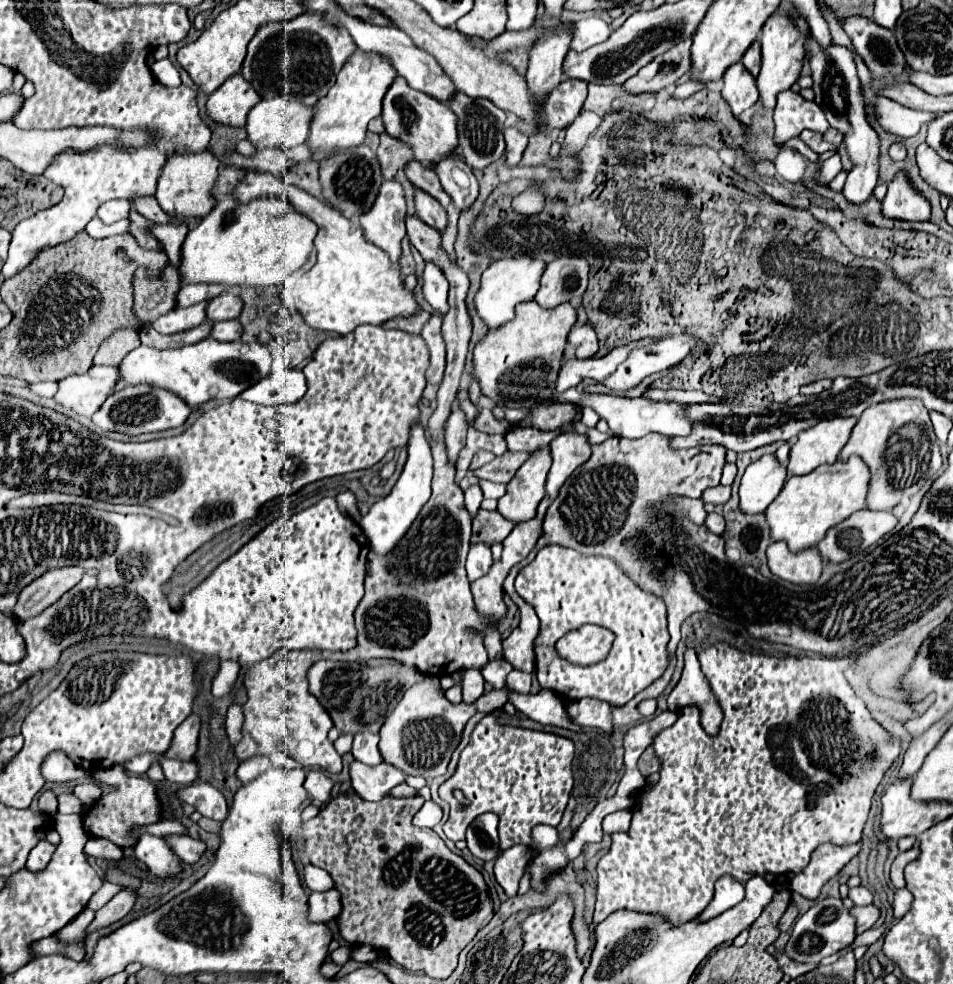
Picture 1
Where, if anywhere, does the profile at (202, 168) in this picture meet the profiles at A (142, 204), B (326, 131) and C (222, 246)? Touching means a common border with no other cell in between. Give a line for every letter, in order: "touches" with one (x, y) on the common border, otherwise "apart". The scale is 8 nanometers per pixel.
A: touches (163, 209)
B: apart
C: touches (212, 210)

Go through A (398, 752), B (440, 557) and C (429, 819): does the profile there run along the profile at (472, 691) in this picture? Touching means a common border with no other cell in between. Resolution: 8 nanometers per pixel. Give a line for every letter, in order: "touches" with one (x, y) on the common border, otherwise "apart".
A: touches (473, 701)
B: touches (472, 668)
C: apart

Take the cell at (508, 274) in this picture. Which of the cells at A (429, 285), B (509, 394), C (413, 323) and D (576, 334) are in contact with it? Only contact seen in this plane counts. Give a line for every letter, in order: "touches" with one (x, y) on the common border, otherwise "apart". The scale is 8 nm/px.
A: apart
B: touches (514, 315)
C: apart
D: apart

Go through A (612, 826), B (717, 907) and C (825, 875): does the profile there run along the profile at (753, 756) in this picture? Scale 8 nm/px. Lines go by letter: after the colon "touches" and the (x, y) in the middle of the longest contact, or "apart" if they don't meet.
A: touches (628, 828)
B: touches (713, 890)
C: touches (814, 851)

